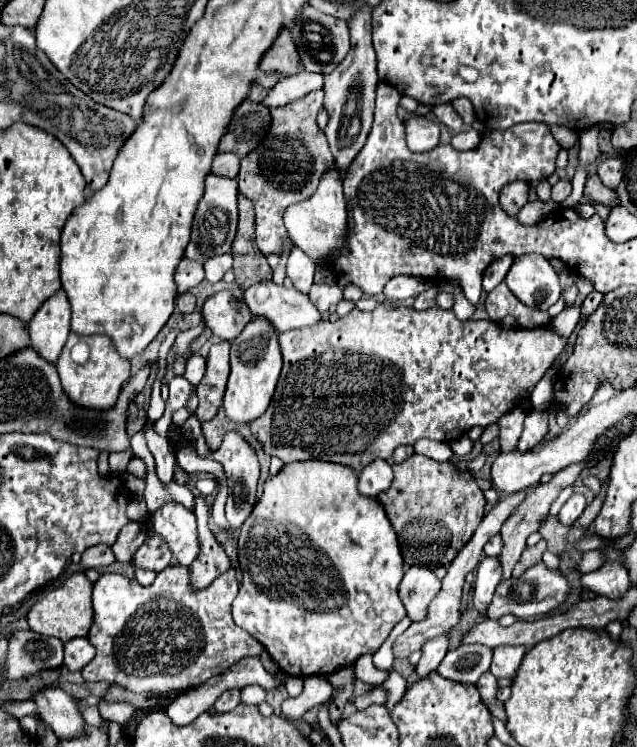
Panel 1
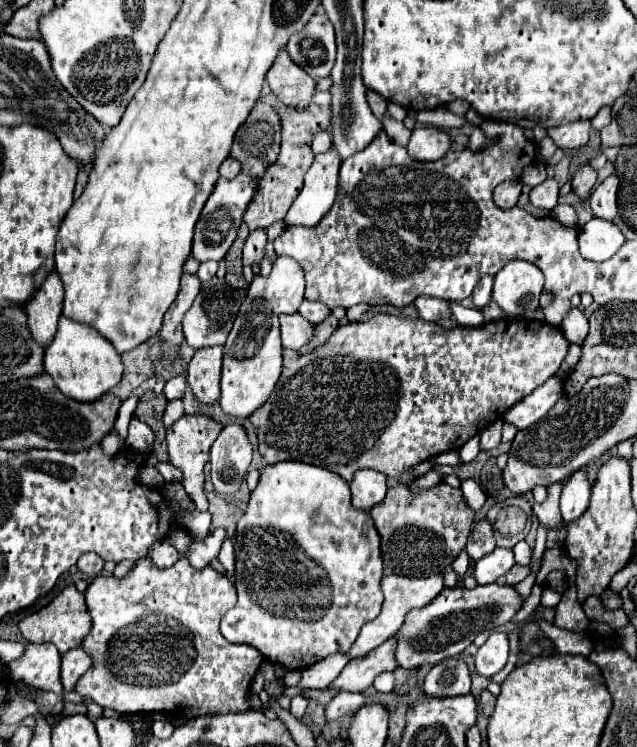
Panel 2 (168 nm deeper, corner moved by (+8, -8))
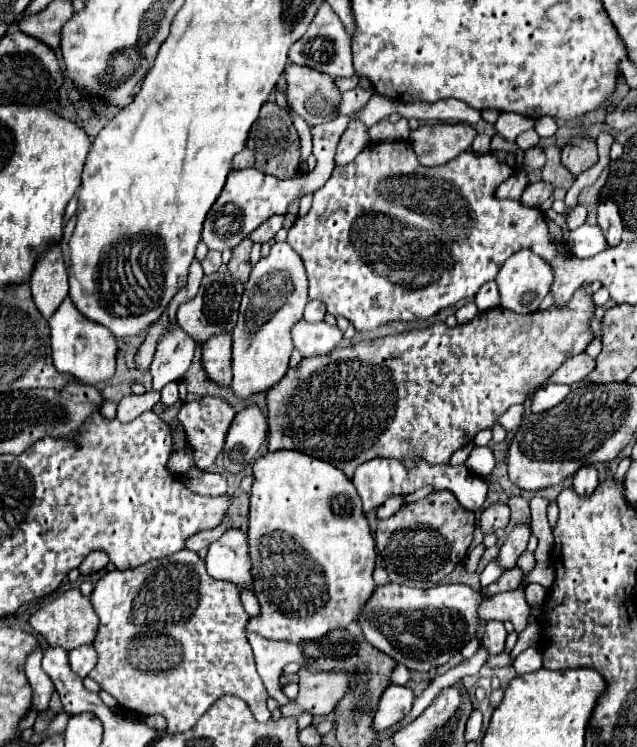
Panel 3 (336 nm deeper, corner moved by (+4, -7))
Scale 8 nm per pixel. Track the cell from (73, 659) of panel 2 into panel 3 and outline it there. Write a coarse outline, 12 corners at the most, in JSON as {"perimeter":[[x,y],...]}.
{"perimeter":[[93,646],[71,650],[69,664],[85,678],[97,664]]}

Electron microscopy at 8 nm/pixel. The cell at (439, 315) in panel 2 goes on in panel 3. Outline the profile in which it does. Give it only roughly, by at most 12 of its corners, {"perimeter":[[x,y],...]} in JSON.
{"perimeter":[[474,302],[459,308],[455,316],[458,324],[471,321],[479,314]]}

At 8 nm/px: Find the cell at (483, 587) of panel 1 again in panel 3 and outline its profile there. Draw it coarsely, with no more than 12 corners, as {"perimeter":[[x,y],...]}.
{"perimeter":[[519,524],[495,558],[503,570],[517,566],[531,530]]}

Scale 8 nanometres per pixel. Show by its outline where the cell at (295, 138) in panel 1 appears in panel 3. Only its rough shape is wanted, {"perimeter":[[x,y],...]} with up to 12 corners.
{"perimeter":[[361,88],[345,92],[339,114],[353,114],[371,94]]}

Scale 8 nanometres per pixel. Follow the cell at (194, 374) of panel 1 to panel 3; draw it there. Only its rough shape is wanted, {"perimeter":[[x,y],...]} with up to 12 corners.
{"perimeter":[[179,382],[161,390],[161,402],[171,406],[179,400]]}

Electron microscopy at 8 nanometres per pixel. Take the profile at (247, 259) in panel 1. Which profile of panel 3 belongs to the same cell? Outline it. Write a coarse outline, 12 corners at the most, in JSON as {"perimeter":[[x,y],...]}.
{"perimeter":[[241,240],[227,264],[231,276],[249,280],[249,252],[253,242]]}

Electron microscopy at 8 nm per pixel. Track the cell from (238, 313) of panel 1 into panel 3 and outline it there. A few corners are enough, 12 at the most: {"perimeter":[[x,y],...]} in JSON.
{"perimeter":[[203,278],[177,322],[195,342],[233,330],[243,284]]}

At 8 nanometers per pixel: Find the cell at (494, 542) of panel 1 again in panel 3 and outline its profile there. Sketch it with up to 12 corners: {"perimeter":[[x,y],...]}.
{"perimeter":[[491,504],[479,518],[483,534],[509,524],[509,506]]}

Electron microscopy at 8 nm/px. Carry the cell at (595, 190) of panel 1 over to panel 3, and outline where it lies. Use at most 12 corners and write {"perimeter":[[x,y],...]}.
{"perimeter":[[575,138],[561,152],[563,166],[579,176],[599,160],[589,138]]}

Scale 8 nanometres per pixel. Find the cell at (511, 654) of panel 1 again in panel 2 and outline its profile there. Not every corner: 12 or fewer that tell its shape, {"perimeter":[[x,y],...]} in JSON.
{"perimeter":[[491,633],[477,651],[477,673],[491,679],[505,667],[507,633]]}

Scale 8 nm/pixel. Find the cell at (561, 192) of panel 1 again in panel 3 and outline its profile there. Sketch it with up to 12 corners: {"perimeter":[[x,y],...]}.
{"perimeter":[[549,182],[529,184],[521,196],[525,206],[541,206],[553,194]]}

